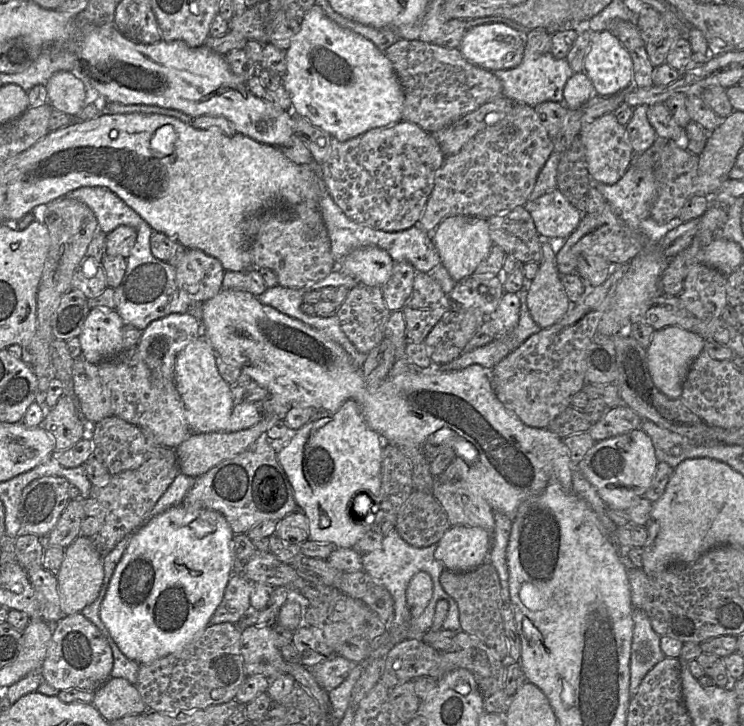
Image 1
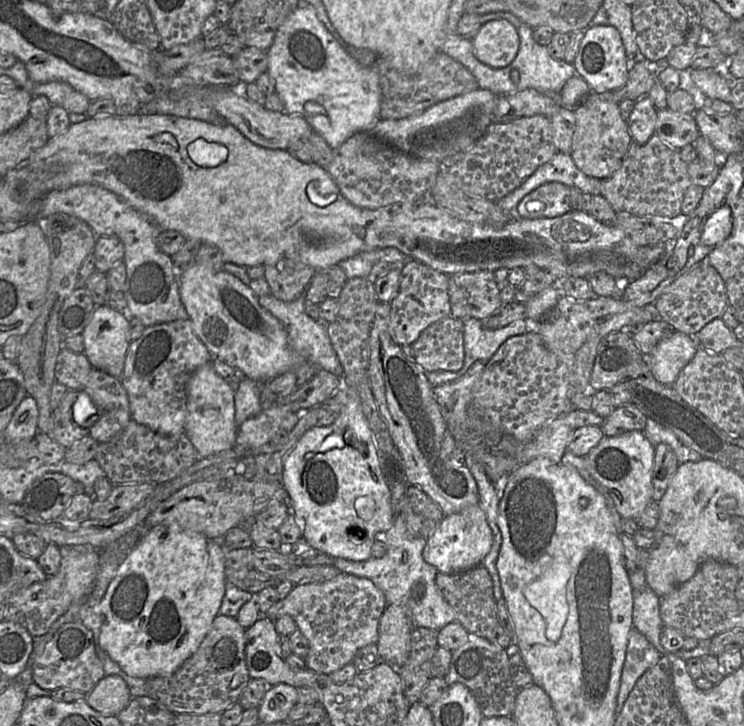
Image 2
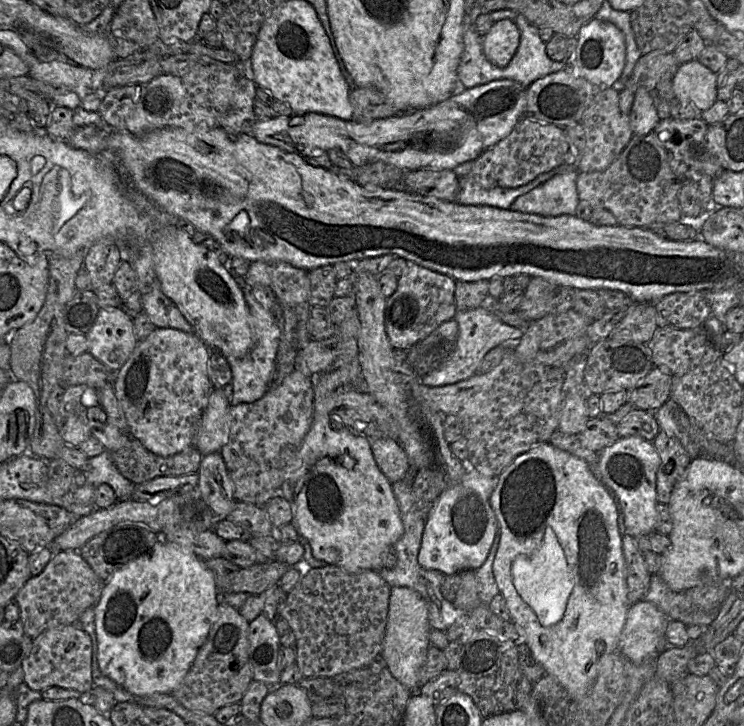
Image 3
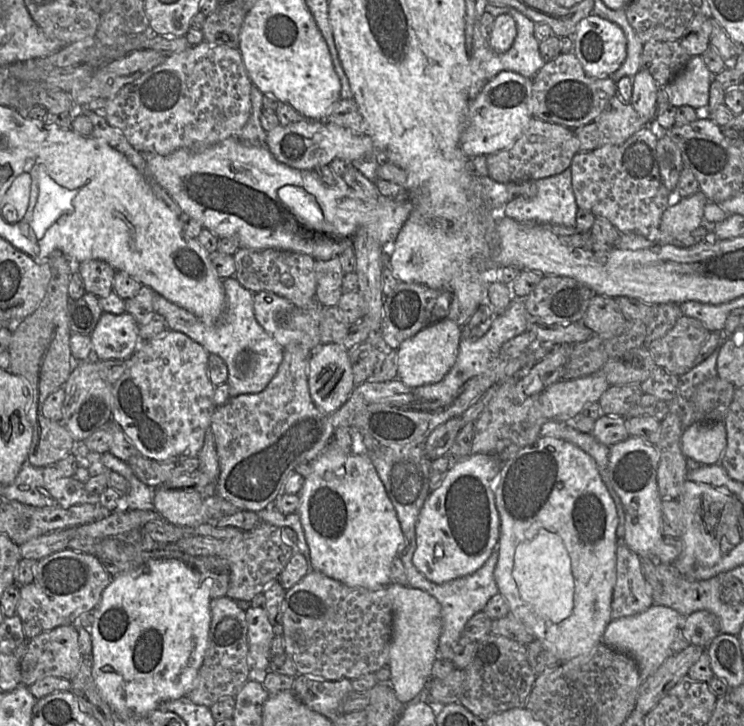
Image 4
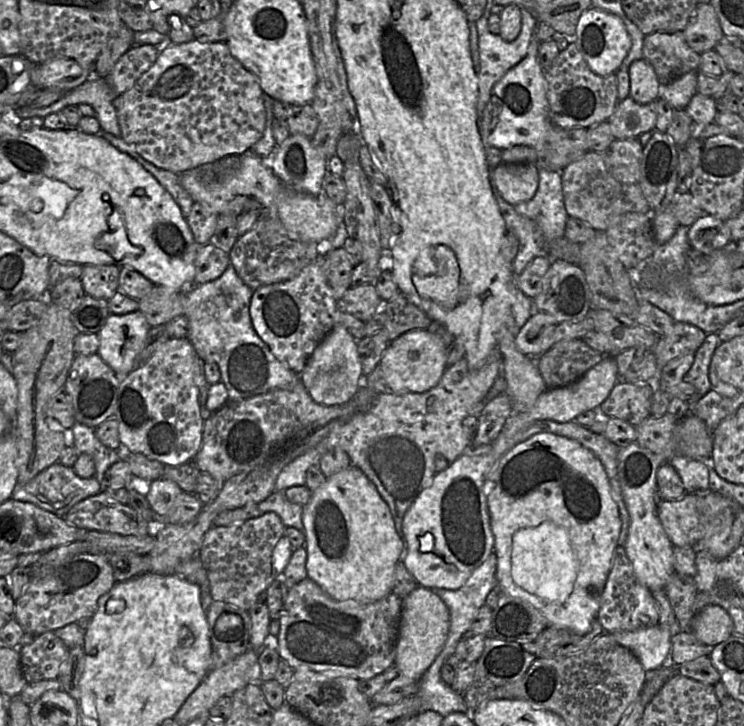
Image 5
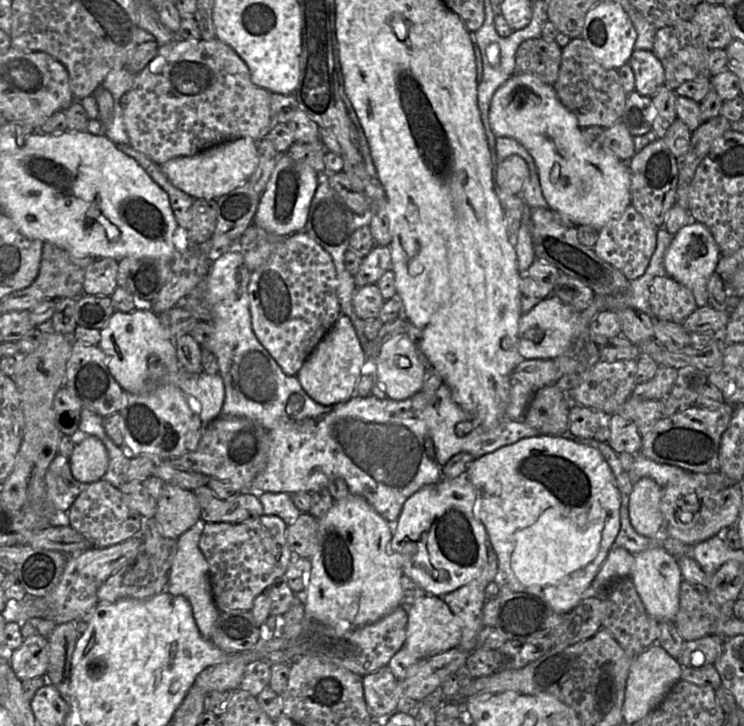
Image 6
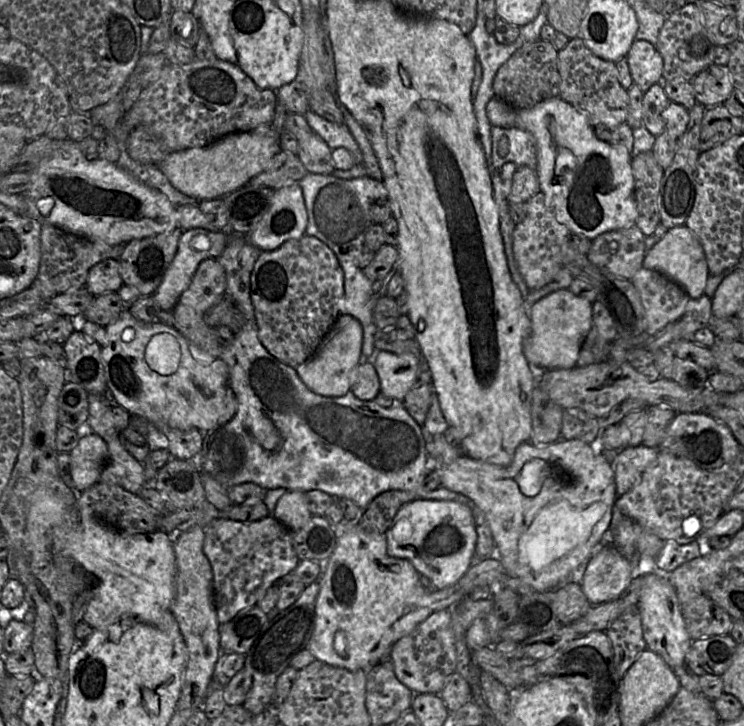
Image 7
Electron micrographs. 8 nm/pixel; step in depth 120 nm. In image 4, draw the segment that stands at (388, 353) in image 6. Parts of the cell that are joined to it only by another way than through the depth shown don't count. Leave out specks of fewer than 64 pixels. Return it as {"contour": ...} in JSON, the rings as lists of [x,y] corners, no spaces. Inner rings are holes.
{"contour":[[[447,318],[423,328],[397,349],[397,378],[412,389],[439,382],[455,363],[460,340],[461,327]]]}

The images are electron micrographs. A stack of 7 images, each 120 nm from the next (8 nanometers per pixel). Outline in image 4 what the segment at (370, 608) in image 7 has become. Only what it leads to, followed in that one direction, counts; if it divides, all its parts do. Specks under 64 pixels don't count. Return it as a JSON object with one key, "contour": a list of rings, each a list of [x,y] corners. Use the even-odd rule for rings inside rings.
{"contour":[[[331,441],[313,461],[312,471],[305,478],[298,495],[300,503],[297,513],[310,549],[310,569],[349,587],[363,587],[369,590],[387,588],[391,583],[391,565],[400,553],[404,535],[396,510],[369,456],[343,453]]]}

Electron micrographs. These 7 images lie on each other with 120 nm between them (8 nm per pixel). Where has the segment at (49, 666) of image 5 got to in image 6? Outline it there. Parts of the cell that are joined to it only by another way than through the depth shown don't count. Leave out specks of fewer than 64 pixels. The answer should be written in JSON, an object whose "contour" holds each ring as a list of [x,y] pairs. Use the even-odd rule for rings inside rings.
{"contour":[[[37,632],[13,650],[10,665],[20,680],[45,676],[49,666],[48,637]]]}

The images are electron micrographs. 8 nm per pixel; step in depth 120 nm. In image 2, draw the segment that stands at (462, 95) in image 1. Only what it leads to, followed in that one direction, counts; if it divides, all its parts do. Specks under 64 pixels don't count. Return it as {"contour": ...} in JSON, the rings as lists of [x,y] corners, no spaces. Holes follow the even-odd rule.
{"contour":[[[442,51],[414,75],[400,73],[390,61],[379,57],[374,68],[379,75],[381,119],[403,119],[414,116],[439,102],[479,89],[474,75],[464,65]]]}

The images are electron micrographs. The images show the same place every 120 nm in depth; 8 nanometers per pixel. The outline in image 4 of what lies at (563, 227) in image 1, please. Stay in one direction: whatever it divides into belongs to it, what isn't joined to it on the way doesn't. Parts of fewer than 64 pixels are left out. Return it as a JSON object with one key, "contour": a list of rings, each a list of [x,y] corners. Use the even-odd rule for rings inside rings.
{"contour":[[[567,168],[559,174],[535,181],[536,194],[533,197],[515,197],[508,202],[502,214],[523,223],[544,223],[574,227],[578,206],[572,189],[571,170]]]}

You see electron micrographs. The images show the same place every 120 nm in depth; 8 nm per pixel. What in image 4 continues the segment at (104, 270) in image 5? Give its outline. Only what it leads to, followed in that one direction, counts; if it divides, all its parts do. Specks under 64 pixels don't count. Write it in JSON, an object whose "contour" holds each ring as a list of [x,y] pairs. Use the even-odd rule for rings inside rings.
{"contour":[[[87,260],[75,264],[80,273],[86,292],[98,298],[108,296],[113,290],[116,270],[102,260]]]}

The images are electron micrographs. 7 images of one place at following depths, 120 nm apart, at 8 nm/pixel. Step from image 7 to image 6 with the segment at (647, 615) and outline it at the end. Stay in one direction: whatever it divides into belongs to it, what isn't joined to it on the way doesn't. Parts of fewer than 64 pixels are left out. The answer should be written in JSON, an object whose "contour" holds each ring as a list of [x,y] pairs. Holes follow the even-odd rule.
{"contour":[[[660,546],[634,555],[631,578],[648,612],[658,621],[675,621],[679,610],[682,574],[677,559]]]}

